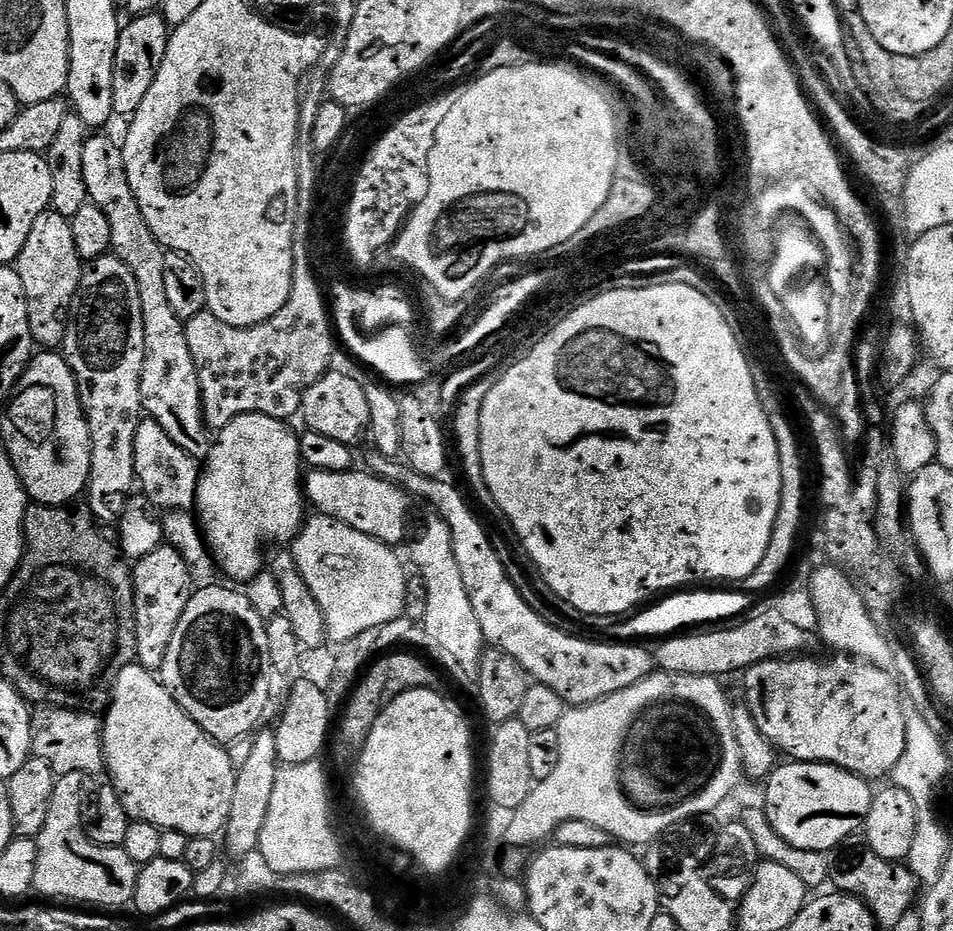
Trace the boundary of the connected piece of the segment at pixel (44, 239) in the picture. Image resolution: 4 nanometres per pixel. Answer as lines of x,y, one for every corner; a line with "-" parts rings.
45,210
34,222
14,267
22,278
24,297
28,299
28,325
32,328
33,341
41,340
44,346
59,345
72,301
80,291
82,275
82,261
69,217

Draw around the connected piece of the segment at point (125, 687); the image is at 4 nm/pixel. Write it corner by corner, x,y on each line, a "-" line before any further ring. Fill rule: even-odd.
139,662
123,665
115,673
116,685
112,688
112,705
108,708
108,717
102,720
102,735
104,738
104,762
106,765
106,776
112,779
111,787
120,797
121,803
133,821
152,823
154,827
165,832
181,832
189,838
212,838
225,827
228,815
231,812
231,800
234,798
237,769
231,762
229,753
221,745
209,738
209,736
198,727
193,720
178,706
178,702
172,697
171,692
164,687
163,683
149,669
143,668

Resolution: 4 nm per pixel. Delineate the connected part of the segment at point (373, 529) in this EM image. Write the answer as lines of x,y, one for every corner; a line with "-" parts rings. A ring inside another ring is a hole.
339,470
331,472
309,471
306,476
306,500
311,507
313,504
317,508
315,511
319,515
329,516
338,522
349,524
354,530
358,530
367,536
373,536
383,544
400,546
400,543
404,540
404,500
406,501
406,493
403,489
397,488
395,484
390,483
390,481
373,475
367,470
360,470
360,472
339,472

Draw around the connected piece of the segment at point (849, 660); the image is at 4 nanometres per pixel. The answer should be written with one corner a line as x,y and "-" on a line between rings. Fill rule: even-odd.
847,654
833,655
833,660
810,660
814,658
779,658
762,661
743,673
744,688
748,691
746,705
752,712
756,726
760,733
769,741
772,747
786,755
793,761
807,762
809,764
832,764
835,768
841,768
843,772
852,772
855,776
861,777
869,782
875,782
887,777
898,766
900,759
904,757
906,742
908,741
909,717
904,716
904,700
900,697
900,688
896,685
894,677
881,665
871,664
869,660
862,660
859,656

